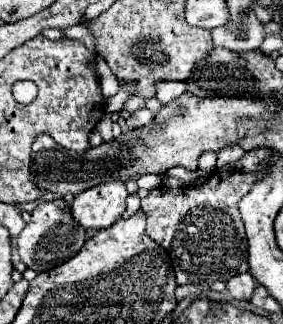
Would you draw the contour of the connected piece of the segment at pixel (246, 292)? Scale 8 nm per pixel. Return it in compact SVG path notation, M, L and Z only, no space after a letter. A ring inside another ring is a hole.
M242 273L242 275L234 275L228 283L226 283L226 289L230 291L230 295L234 299L240 299L240 301L250 301L254 289L256 289L256 281L250 273Z

